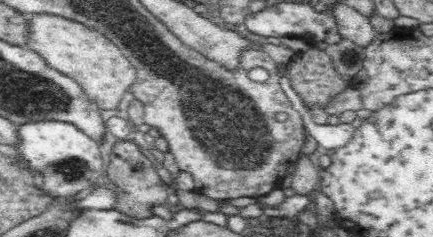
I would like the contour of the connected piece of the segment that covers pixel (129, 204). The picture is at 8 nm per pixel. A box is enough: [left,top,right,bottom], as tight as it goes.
[107,140,168,219]

